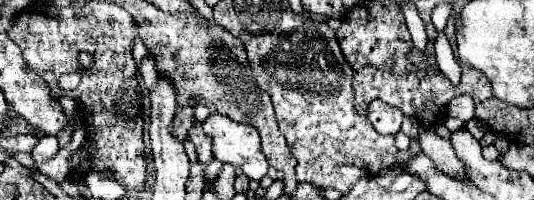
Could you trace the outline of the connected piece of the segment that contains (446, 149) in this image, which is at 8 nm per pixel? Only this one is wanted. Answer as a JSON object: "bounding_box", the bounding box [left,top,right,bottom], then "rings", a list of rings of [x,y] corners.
{"bounding_box":[420,126,468,180],"rings":[[[428,126],[428,128],[420,130],[420,148],[422,148],[424,154],[428,154],[436,162],[436,168],[440,168],[444,174],[448,174],[456,180],[466,180],[468,178],[466,168],[458,160],[450,140],[440,138],[436,134],[434,126]]]}

